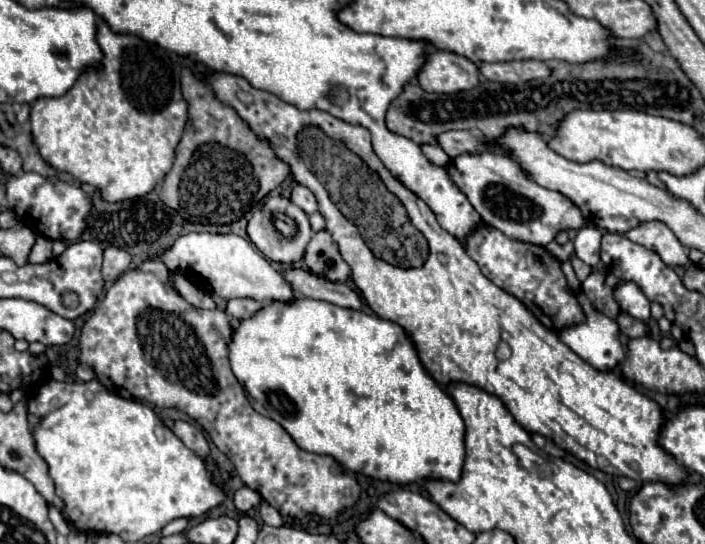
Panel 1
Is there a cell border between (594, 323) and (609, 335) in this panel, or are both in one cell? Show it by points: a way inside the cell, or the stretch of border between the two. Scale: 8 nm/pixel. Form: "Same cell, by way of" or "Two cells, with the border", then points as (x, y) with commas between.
Same cell, by way of (602, 327)

